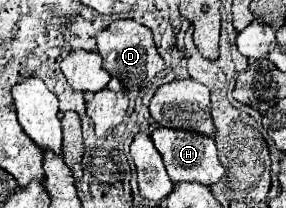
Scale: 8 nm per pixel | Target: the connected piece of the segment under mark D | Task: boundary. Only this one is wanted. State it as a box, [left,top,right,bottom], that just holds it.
[98,20,164,90]

